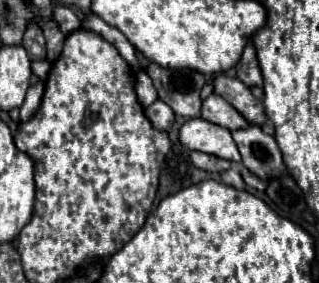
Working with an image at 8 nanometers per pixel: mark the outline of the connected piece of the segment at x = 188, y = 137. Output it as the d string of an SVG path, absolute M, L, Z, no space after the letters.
M201 117L183 123L179 129L179 141L185 151L201 151L229 161L241 161L237 145L231 139L231 131Z

